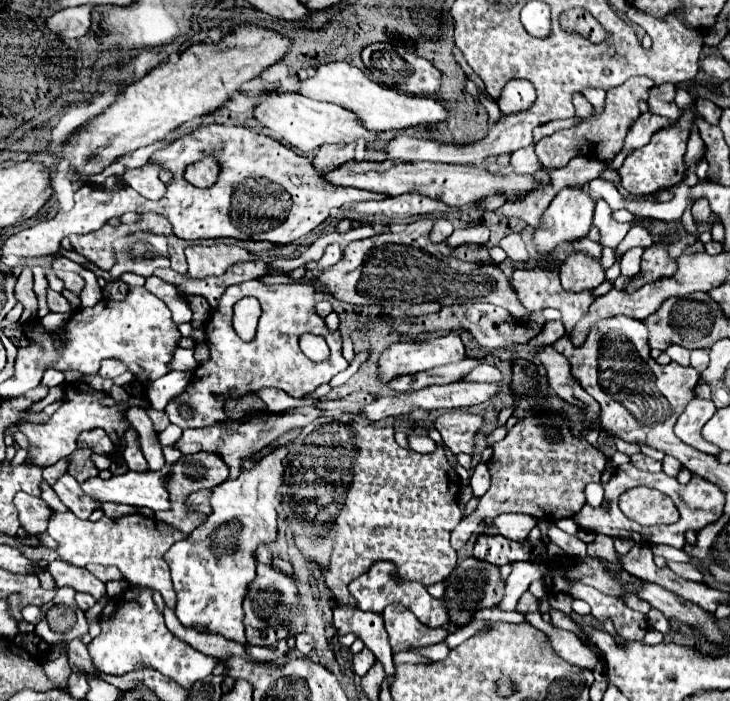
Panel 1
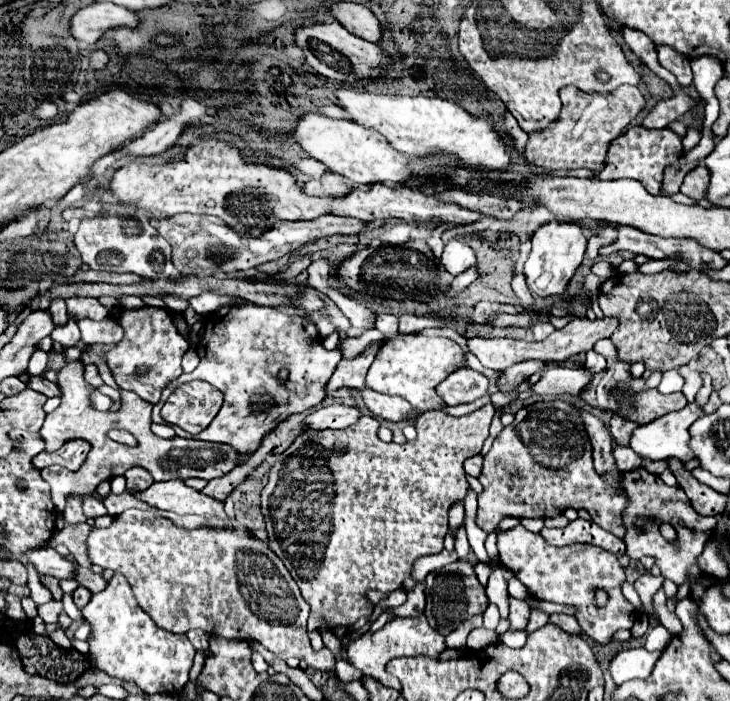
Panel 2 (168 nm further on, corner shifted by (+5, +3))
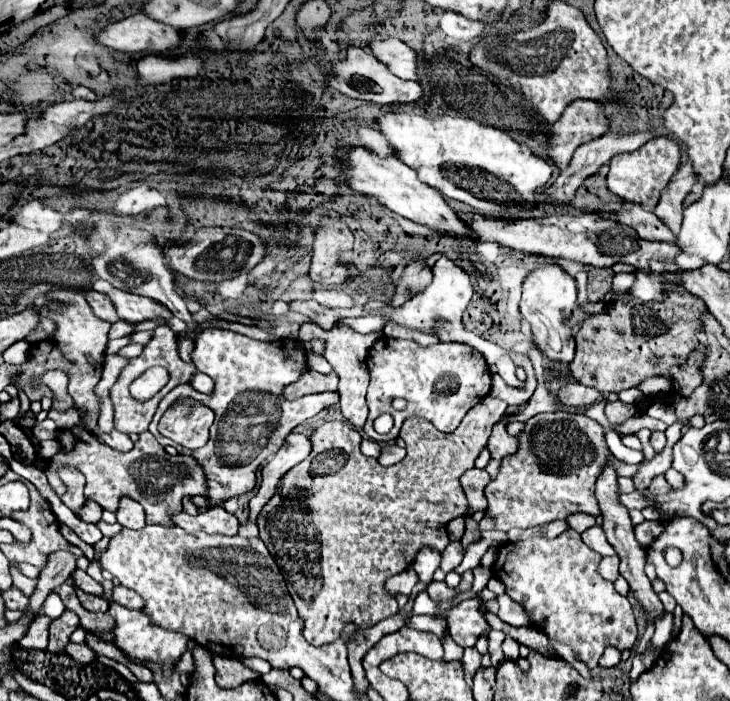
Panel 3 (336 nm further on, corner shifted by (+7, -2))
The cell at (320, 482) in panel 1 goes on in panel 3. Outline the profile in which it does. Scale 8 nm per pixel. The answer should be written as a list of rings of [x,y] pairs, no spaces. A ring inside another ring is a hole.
[[[486,396],[480,404],[476,404],[466,416],[464,420],[460,422],[460,426],[452,432],[452,434],[444,434],[440,430],[436,430],[428,420],[420,418],[420,416],[410,417],[405,420],[399,433],[399,437],[402,438],[406,444],[406,458],[394,466],[380,466],[376,462],[376,458],[366,458],[362,456],[360,452],[360,434],[358,430],[354,430],[348,422],[344,420],[336,420],[336,422],[324,422],[320,428],[316,428],[310,436],[310,442],[312,442],[312,452],[310,456],[300,462],[298,466],[294,466],[278,484],[278,490],[276,494],[270,498],[270,504],[264,506],[264,510],[260,512],[260,518],[258,518],[258,528],[260,528],[260,538],[262,542],[268,546],[268,550],[272,552],[276,564],[280,566],[282,570],[282,576],[286,580],[286,586],[288,586],[288,592],[298,608],[298,614],[300,618],[304,620],[304,638],[312,644],[312,646],[324,646],[324,644],[330,644],[332,640],[336,640],[340,636],[340,630],[346,622],[354,622],[354,624],[362,624],[362,628],[370,628],[374,626],[376,622],[392,616],[392,614],[398,614],[398,604],[392,596],[388,596],[388,592],[384,590],[384,582],[394,576],[394,574],[400,574],[404,570],[408,570],[416,558],[416,552],[422,548],[422,546],[432,546],[436,550],[444,550],[448,546],[448,536],[446,536],[446,524],[458,516],[464,516],[466,514],[466,496],[462,492],[462,486],[460,486],[460,476],[468,470],[468,468],[474,468],[474,460],[478,458],[478,454],[482,452],[482,448],[486,446],[488,438],[490,438],[490,432],[492,432],[492,426],[504,416],[508,404],[500,398],[494,398],[494,396]]]

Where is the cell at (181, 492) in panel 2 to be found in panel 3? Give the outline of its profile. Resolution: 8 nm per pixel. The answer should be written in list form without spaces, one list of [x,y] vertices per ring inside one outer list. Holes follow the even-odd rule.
[[[222,506],[208,508],[200,512],[198,516],[190,516],[186,512],[174,514],[174,524],[184,528],[186,532],[208,532],[208,534],[224,534],[224,536],[236,536],[238,534],[238,520],[234,514],[226,512]]]

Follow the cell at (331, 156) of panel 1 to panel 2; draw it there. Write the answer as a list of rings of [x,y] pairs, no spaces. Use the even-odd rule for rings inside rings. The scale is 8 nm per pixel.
[[[326,171],[322,177],[318,179],[310,179],[304,185],[304,191],[308,195],[330,195],[330,197],[338,197],[338,195],[346,195],[346,177]]]

